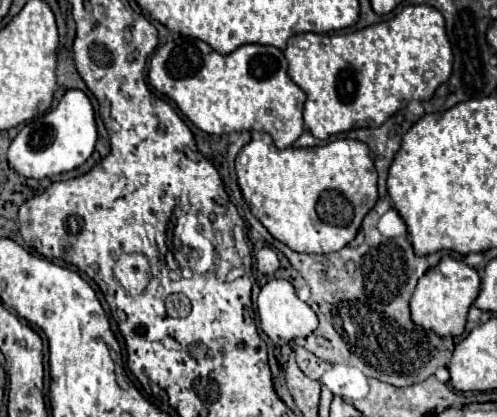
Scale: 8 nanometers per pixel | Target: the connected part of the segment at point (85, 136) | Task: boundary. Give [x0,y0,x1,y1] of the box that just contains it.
[7,89,97,179]

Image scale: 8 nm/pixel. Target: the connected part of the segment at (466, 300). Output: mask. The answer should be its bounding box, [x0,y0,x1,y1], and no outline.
[411,257,479,337]

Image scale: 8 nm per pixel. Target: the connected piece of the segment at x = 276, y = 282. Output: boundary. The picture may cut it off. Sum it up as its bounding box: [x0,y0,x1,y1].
[257,279,317,347]

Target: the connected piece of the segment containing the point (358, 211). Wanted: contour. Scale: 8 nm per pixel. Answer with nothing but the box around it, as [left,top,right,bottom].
[235,133,377,253]

